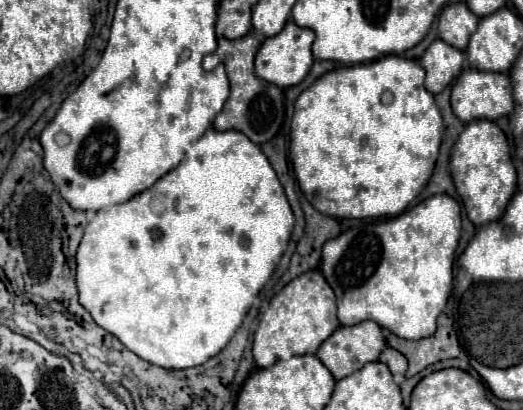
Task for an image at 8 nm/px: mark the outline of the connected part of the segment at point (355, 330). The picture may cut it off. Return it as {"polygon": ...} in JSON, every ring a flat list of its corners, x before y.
{"polygon":[[361,321,357,325,341,325,321,343,317,357,333,373,335,379,343,379,365,363,375,361,385,349,385,337,381,327,373,321]]}

